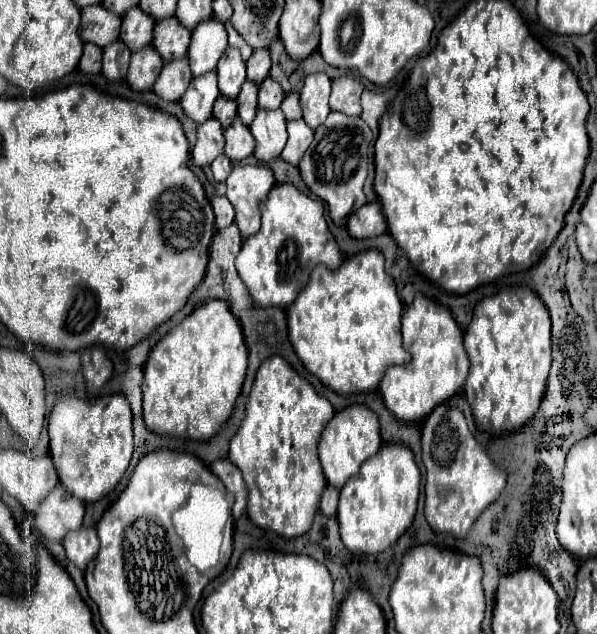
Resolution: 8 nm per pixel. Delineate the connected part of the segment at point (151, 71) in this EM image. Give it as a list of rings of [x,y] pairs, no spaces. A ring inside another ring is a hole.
[[[147,45],[145,49],[135,51],[131,55],[127,83],[133,91],[149,91],[153,89],[153,83],[159,77],[161,69],[163,69],[161,55],[153,49],[153,45]]]

